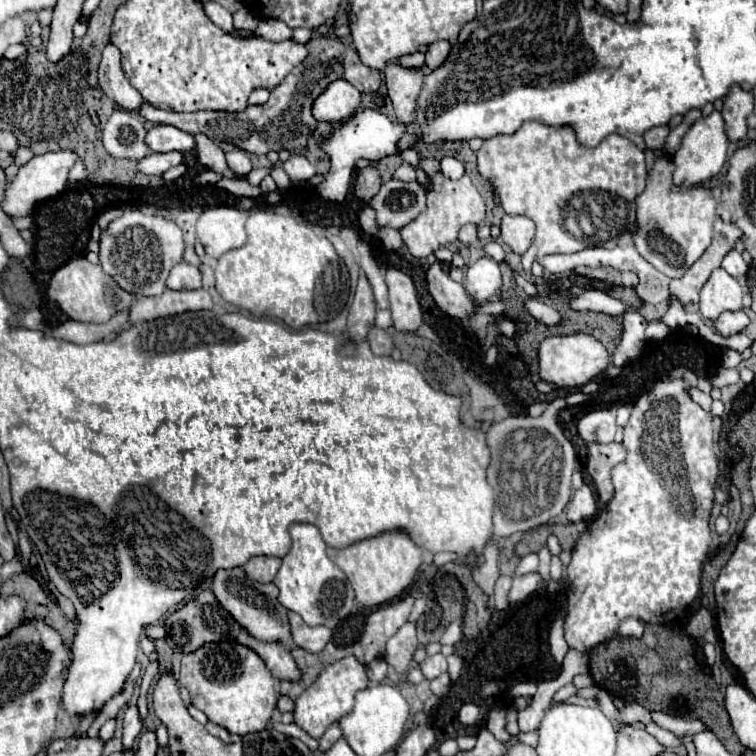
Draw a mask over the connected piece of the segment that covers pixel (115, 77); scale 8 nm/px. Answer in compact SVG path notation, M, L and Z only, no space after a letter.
M108 43L108 47L102 51L98 81L102 91L122 109L138 109L144 103L142 95L124 77L120 67L120 51L112 43Z

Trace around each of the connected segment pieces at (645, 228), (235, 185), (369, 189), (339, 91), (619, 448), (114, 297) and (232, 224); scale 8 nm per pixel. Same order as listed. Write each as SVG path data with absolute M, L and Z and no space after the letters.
M660 155L654 159L652 171L648 171L646 177L646 189L636 195L636 223L638 229L632 231L634 247L636 251L652 263L658 271L662 271L668 277L680 277L684 275L698 259L700 255L708 249L712 241L712 223L716 219L716 199L712 197L712 191L704 185L694 185L694 187L677 187L672 183L672 173L674 173L674 161L668 155Z
M222 178L216 185L217 187L226 189L238 197L257 198L263 195L259 187L251 185L246 180Z
M374 165L364 167L362 171L358 171L356 175L356 185L354 185L354 193L356 197L360 197L362 201L370 201L380 189L380 173Z
M336 79L316 97L316 103L312 105L312 115L318 121L340 123L342 119L350 117L358 109L358 105L360 91L348 81Z
M590 443L588 445L588 459L586 459L586 467L588 473L594 479L596 491L598 491L598 499L606 505L612 495L614 495L614 487L612 487L612 479L610 479L610 471L616 463L626 459L626 449L622 443L608 443L608 445L600 445L600 443Z
M86 257L70 259L52 273L50 283L46 287L46 297L48 301L56 303L70 319L84 323L106 323L112 315L116 315L118 309L128 311L136 301L136 295L124 291L110 275L102 271L100 265L90 263Z
M208 207L196 223L198 239L214 259L246 243L246 213L234 207Z

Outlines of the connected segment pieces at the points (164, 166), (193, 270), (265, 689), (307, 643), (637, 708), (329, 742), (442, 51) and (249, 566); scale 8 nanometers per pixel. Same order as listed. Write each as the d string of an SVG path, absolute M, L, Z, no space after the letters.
M170 151L170 153L150 153L146 155L140 163L138 169L146 175L162 175L166 173L170 167L180 165L184 159L184 155L180 151Z
M186 261L172 267L172 271L166 279L168 289L200 289L200 285L202 285L200 269Z
M206 643L204 647L184 655L180 683L188 689L196 709L206 713L212 723L238 735L262 731L278 701L276 679L260 655L240 643Z
M290 613L290 627L294 643L310 653L320 653L332 637L332 631L328 627L310 627L296 613Z
M639 704L629 705L618 711L617 719L613 722L616 731L620 729L620 723L632 724L640 722L646 725L652 722L651 711Z
M338 723L330 725L330 727L326 729L326 733L322 735L322 739L320 739L320 751L328 751L340 737L342 737L342 731L340 731Z
M448 41L430 43L428 51L426 51L426 67L428 69L438 69L444 63L444 59L448 57L448 53L450 53L450 43Z
M256 555L250 557L250 561L244 565L244 573L248 579L258 581L258 583L270 583L274 581L278 569L280 569L280 559L278 557L268 557L268 555Z

